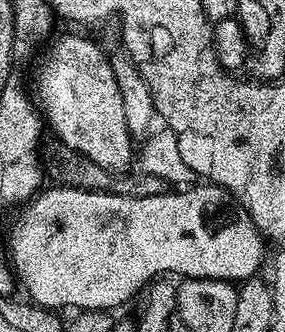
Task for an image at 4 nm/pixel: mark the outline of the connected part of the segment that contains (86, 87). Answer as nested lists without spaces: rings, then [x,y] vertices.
[[[63,34],[57,38],[46,47],[47,59],[35,82],[34,93],[44,119],[50,129],[51,126],[55,129],[54,137],[58,141],[89,156],[101,169],[110,174],[130,171],[133,139],[125,124],[125,104],[121,104],[121,88],[117,88],[117,76],[113,76],[108,51],[103,51],[93,39],[82,38],[79,34]]]

